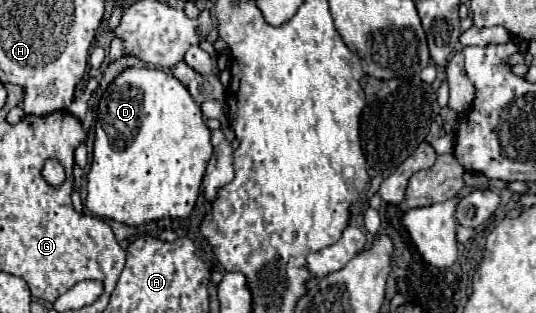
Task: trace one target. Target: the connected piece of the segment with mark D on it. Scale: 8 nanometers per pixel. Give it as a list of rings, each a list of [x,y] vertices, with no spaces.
[[[133,67],[123,71],[103,93],[101,101],[99,101],[99,119],[97,119],[97,127],[95,127],[95,147],[93,147],[93,163],[91,163],[91,171],[87,175],[87,201],[85,207],[95,213],[97,217],[105,217],[105,219],[113,219],[131,227],[139,227],[151,221],[159,221],[159,219],[187,219],[191,215],[191,211],[195,209],[197,197],[201,193],[201,181],[205,175],[205,167],[209,163],[213,155],[213,145],[211,145],[211,131],[203,121],[201,109],[199,105],[191,99],[189,91],[185,89],[185,85],[181,81],[177,81],[173,75],[161,71],[161,69],[149,69],[149,67]]]

